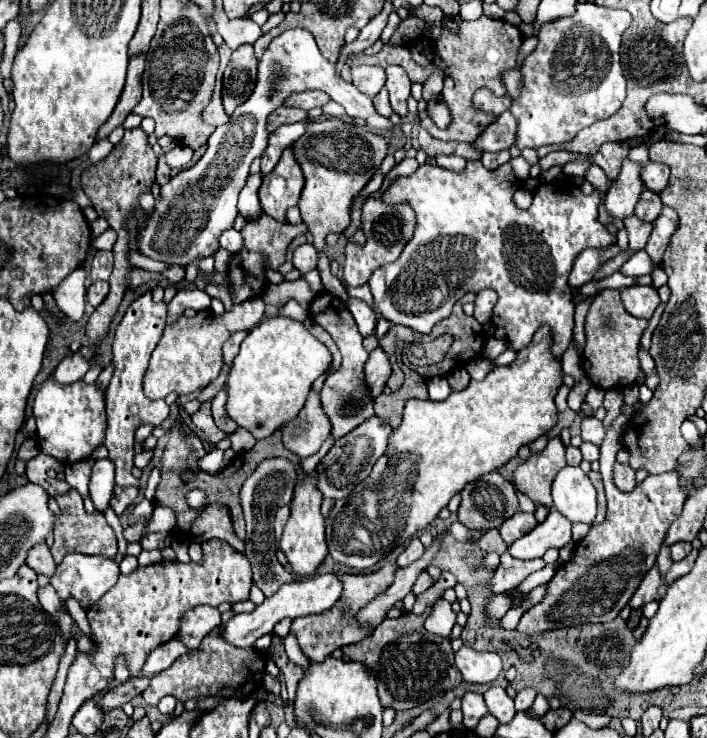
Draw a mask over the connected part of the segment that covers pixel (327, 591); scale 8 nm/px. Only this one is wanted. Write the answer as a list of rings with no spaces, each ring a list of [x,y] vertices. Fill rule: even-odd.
[[[325,573],[325,575],[315,575],[311,579],[303,579],[303,581],[293,581],[293,583],[285,583],[279,587],[279,591],[271,597],[267,597],[253,613],[239,613],[233,619],[229,619],[227,623],[221,625],[221,639],[237,645],[237,647],[251,647],[255,643],[255,639],[259,639],[265,633],[271,633],[275,623],[283,617],[303,617],[303,615],[313,615],[313,613],[323,613],[327,609],[331,609],[339,597],[343,595],[343,583],[341,577],[335,573]]]

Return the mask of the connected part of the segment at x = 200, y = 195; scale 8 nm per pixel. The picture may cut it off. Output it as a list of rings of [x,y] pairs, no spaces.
[[[301,28],[281,33],[271,41],[263,57],[259,59],[259,77],[253,95],[231,115],[227,125],[213,131],[207,143],[205,155],[189,169],[179,171],[163,185],[161,199],[155,203],[153,215],[141,227],[139,251],[151,259],[165,261],[169,265],[187,265],[195,257],[209,257],[219,249],[219,233],[233,227],[237,217],[237,195],[249,175],[249,165],[267,149],[269,131],[267,117],[271,111],[281,107],[291,93],[305,89],[321,89],[331,95],[333,101],[341,103],[349,117],[365,119],[371,129],[393,129],[387,117],[375,113],[369,97],[363,97],[351,83],[339,73],[337,65],[327,61],[313,35]]]

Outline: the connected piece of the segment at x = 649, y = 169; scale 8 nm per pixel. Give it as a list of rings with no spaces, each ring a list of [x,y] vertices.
[[[649,161],[641,169],[641,179],[643,179],[645,187],[653,189],[657,193],[667,185],[667,177],[669,177],[669,167],[665,163]]]

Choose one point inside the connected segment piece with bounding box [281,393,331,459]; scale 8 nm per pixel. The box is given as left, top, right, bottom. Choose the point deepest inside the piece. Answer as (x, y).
(303, 435)

